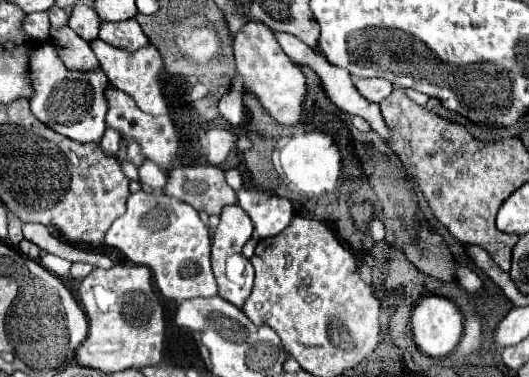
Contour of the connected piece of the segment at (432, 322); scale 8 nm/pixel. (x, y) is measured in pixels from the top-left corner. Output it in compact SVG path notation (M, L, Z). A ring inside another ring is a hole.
M442 296L422 298L410 318L412 338L420 352L432 358L446 358L462 338L464 316L456 304Z

